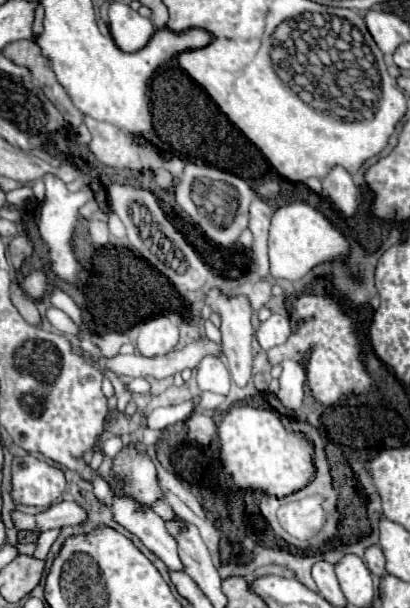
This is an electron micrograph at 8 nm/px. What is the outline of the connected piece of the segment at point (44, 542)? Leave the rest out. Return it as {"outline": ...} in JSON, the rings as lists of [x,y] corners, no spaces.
{"outline":[[[61,528],[45,530],[45,532],[39,536],[39,540],[37,540],[37,542],[39,542],[39,546],[37,546],[37,550],[35,550],[35,556],[45,558],[45,556],[47,556],[47,552],[49,552],[49,548],[51,548],[51,544],[57,540],[59,532],[61,532]]]}

